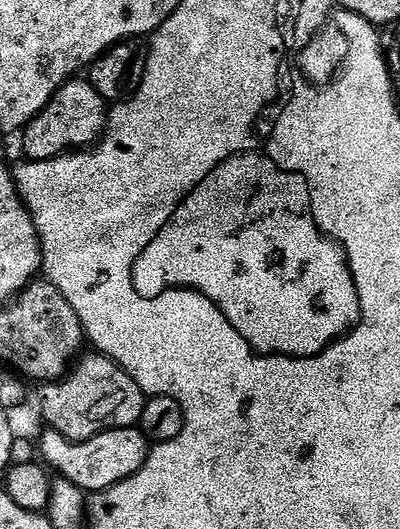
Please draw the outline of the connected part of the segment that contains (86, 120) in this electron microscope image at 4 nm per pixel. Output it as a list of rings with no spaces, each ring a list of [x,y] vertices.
[[[72,78],[57,91],[50,104],[21,132],[22,147],[26,150],[25,158],[30,161],[57,159],[60,155],[89,148],[102,138],[107,118],[108,104],[100,97],[100,93],[96,93],[89,78]]]

